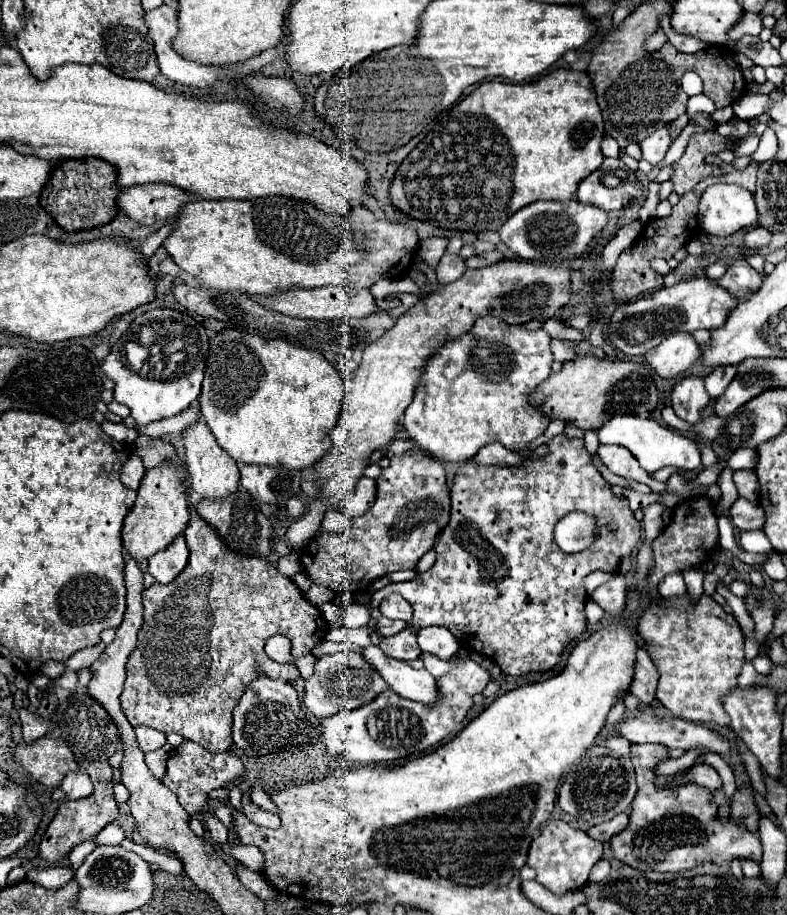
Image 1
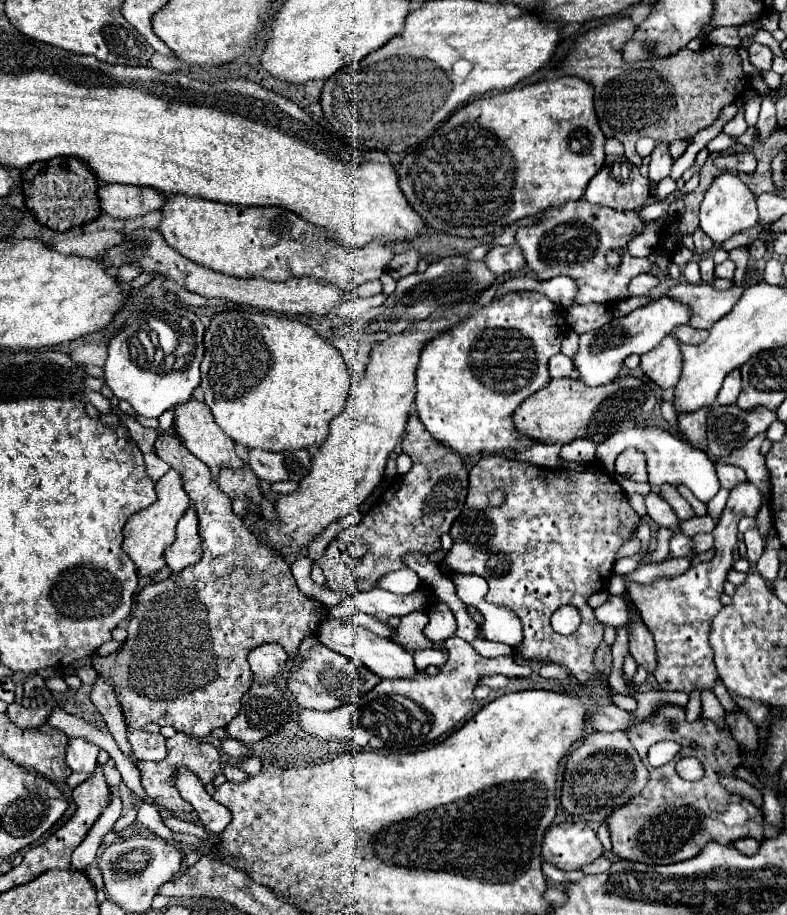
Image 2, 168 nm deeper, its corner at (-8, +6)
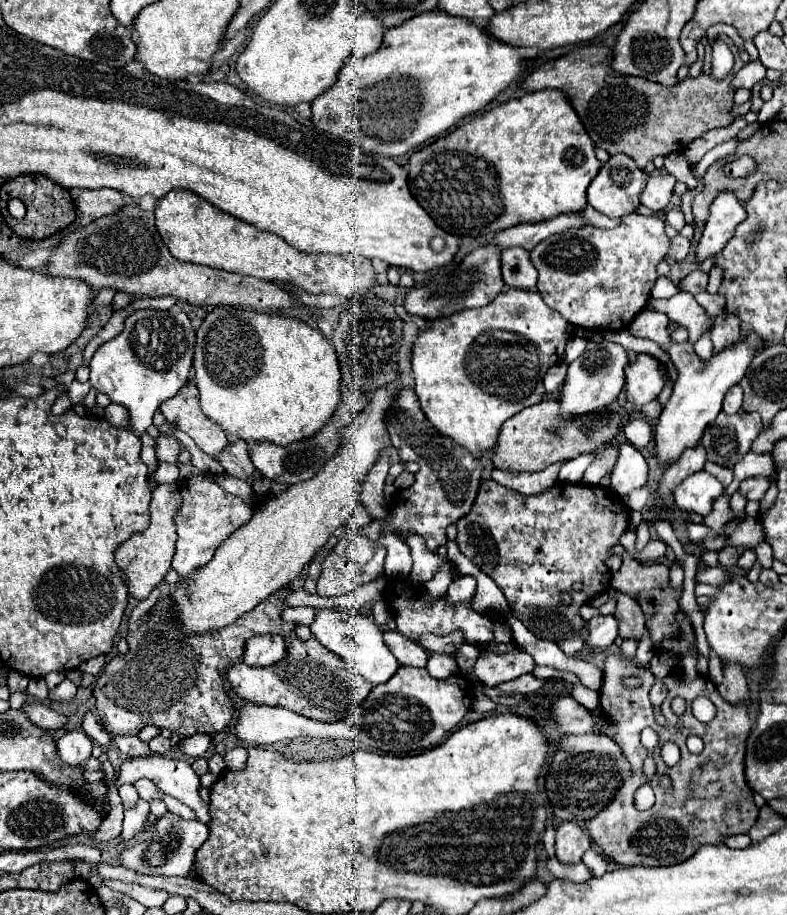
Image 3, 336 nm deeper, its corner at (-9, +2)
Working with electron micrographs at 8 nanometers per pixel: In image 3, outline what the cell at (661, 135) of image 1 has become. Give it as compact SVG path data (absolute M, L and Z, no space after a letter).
M670 174L650 176L644 192L640 194L640 202L652 210L662 210L670 202L674 182L676 182L676 178Z

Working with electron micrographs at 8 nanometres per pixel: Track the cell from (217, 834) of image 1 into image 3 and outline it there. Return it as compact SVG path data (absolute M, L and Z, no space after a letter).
M146 756L146 758L132 758L132 760L126 760L120 768L120 782L124 784L134 784L136 780L140 778L150 778L156 782L156 786L168 794L168 796L174 796L176 800L184 802L186 806L190 806L198 820L202 820L204 824L210 824L210 808L208 804L200 798L198 790L200 790L200 780L198 780L198 774L192 770L192 764L186 762L186 760L176 760L176 758L170 758L170 756Z

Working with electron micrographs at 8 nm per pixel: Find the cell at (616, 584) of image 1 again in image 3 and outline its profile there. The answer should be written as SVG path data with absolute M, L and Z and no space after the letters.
M598 614L588 622L588 644L590 646L594 646L594 648L596 646L600 646L600 648L612 646L616 636L618 636L618 620L616 620L616 616Z

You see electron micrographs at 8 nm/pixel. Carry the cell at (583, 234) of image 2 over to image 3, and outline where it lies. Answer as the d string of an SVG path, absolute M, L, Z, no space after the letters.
M632 212L624 216L616 228L604 230L596 226L570 228L542 240L532 252L530 260L538 270L536 290L544 302L558 310L564 320L586 330L622 330L648 304L650 290L658 278L656 264L668 254L670 238L664 232L664 220L656 216L642 216Z

